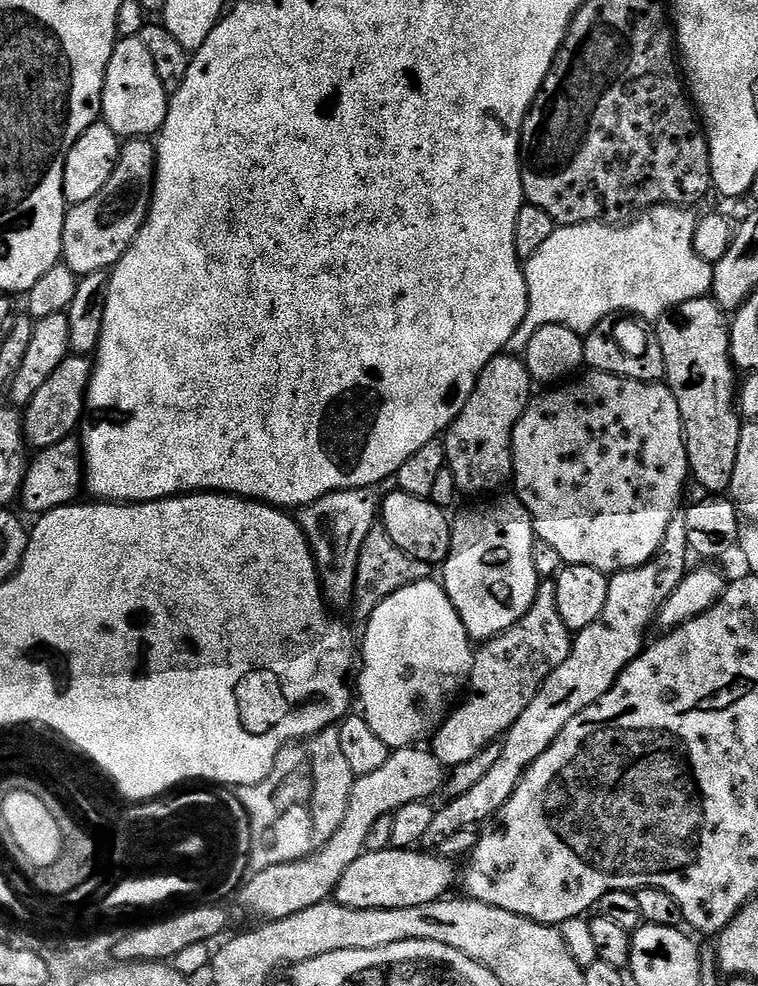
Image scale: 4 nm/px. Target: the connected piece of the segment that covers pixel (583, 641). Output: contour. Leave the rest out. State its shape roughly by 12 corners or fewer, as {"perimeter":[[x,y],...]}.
{"perimeter":[[685,516],[653,561],[609,577],[503,737],[501,758],[437,811],[442,843],[491,821],[570,718],[611,690],[690,566]]}

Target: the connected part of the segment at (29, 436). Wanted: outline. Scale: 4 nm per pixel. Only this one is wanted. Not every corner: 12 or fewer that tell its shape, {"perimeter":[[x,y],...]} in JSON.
{"perimeter":[[70,354],[22,412],[24,443],[77,431],[93,361]]}

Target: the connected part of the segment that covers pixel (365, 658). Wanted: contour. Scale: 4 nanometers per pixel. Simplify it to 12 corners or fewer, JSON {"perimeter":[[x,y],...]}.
{"perimeter":[[443,583],[367,617],[358,704],[389,750],[427,741],[472,674]]}

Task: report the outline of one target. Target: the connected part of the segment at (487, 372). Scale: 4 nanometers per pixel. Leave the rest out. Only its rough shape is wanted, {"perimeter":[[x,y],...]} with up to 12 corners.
{"perimeter":[[519,355],[495,356],[442,436],[464,492],[512,478],[533,399]]}

